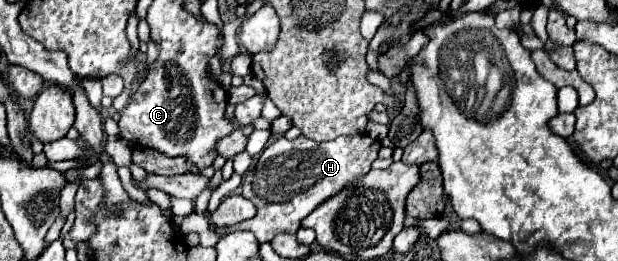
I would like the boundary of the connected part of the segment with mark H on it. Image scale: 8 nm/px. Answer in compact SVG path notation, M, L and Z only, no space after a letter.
M368 134L338 136L336 140L328 140L328 142L314 142L306 136L298 136L296 140L286 140L286 138L274 140L264 148L264 152L260 154L260 160L256 162L256 168L252 168L246 174L244 186L242 186L242 196L254 202L254 206L258 208L258 214L252 220L226 228L224 234L234 230L250 230L256 236L256 240L262 244L262 242L270 242L278 232L296 232L300 228L302 218L306 218L312 210L316 210L326 198L336 196L342 188L348 188L352 182L364 176L370 164L378 158L379 150L378 140L372 140Z

